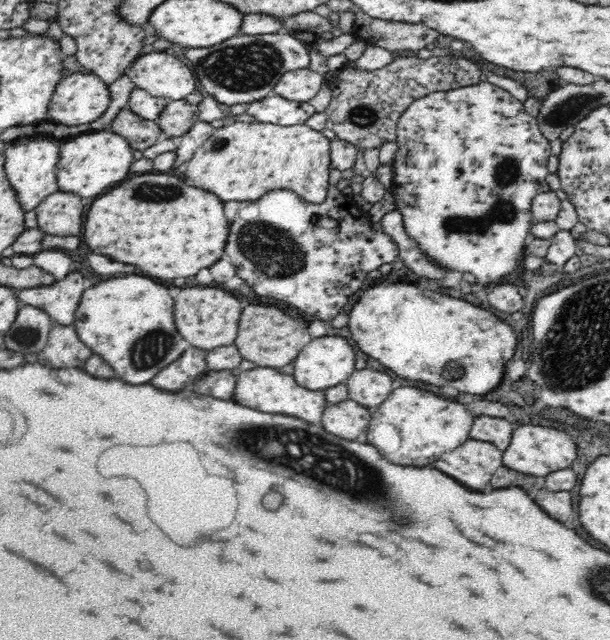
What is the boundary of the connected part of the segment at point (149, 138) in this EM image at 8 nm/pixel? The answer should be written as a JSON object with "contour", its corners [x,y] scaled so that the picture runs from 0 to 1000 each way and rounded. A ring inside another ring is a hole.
{"contour":[[[208,167],[193,175],[179,203],[210,219],[220,234],[239,234],[267,217],[266,202],[256,189],[236,188]]]}

